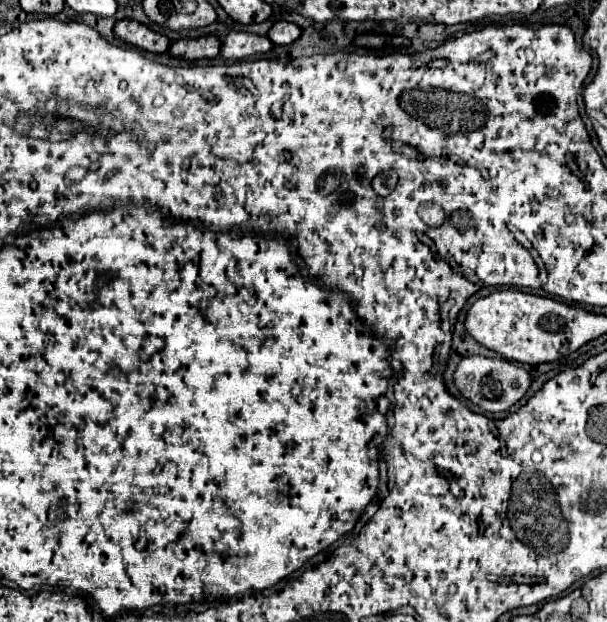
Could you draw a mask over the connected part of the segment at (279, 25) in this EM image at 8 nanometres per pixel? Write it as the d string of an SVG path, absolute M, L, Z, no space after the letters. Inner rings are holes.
M276 21L268 31L268 39L274 45L290 45L298 37L300 37L300 27L296 27L294 23L288 23L288 21Z

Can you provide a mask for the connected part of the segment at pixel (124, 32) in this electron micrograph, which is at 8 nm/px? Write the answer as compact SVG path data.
M130 19L118 21L114 25L114 35L118 39L122 39L124 43L130 43L130 45L134 45L138 49L144 49L148 53L154 53L154 55L166 53L168 45L170 45L170 41L164 35L154 33L146 25L138 23L138 21L130 21Z

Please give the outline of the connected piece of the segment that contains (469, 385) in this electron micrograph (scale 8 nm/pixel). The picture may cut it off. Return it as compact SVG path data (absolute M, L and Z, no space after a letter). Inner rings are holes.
M482 355L464 357L454 371L454 385L458 387L458 391L468 401L472 401L474 405L478 405L490 413L510 409L516 401L520 401L526 395L530 381L532 379L530 379L530 373L526 369L522 369L506 359L488 359Z

